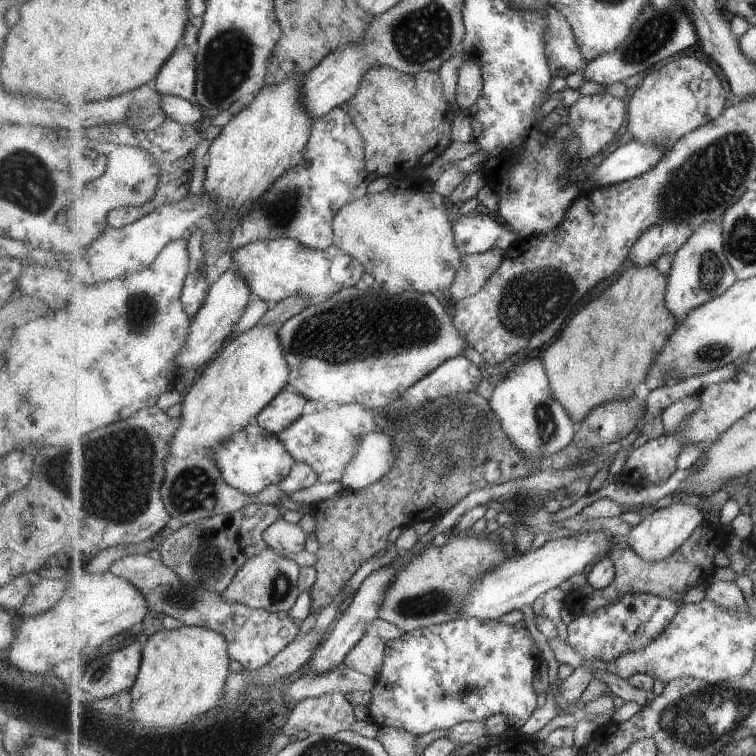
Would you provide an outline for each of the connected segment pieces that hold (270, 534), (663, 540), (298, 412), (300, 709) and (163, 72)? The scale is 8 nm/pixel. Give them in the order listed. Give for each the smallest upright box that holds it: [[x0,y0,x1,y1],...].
[[264,518,307,556],[627,499,706,562],[255,388,307,434],[282,691,380,739],[153,45,197,101]]

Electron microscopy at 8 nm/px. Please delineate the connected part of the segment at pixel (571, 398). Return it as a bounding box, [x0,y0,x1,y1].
[542,264,677,422]

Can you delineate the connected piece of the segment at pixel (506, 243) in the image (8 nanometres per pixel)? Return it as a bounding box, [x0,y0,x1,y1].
[453,215,517,254]

